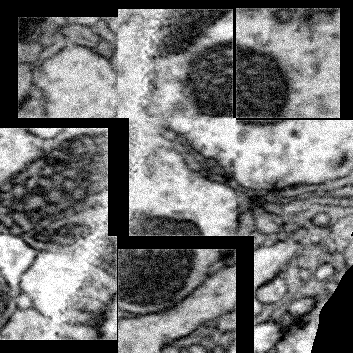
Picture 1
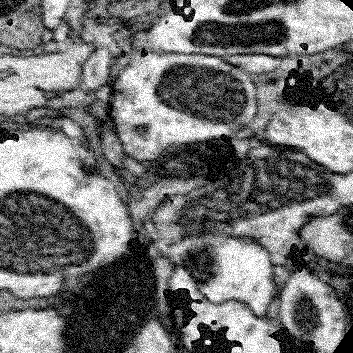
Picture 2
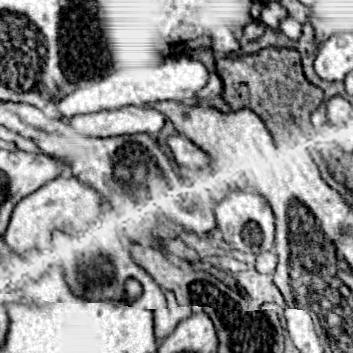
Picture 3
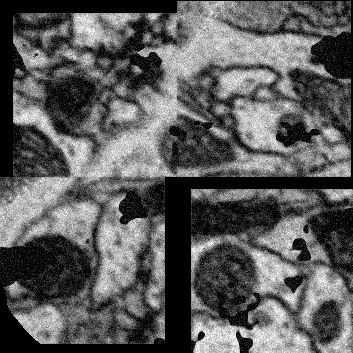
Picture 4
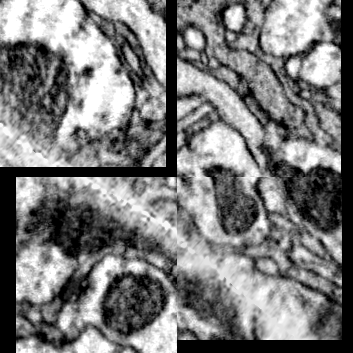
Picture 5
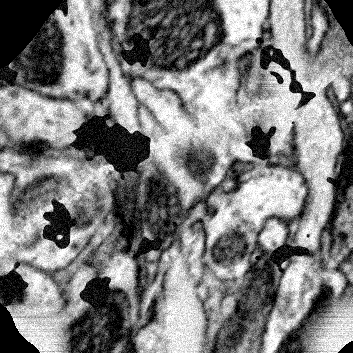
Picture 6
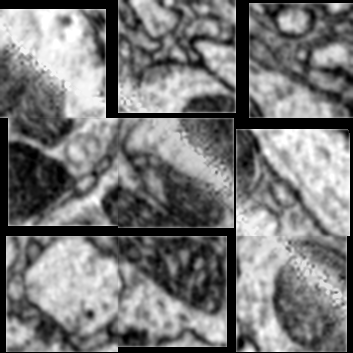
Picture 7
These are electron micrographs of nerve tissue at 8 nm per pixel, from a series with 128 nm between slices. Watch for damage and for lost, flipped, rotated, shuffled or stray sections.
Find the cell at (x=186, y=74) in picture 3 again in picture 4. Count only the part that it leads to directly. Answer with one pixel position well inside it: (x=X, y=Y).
(x=124, y=111)

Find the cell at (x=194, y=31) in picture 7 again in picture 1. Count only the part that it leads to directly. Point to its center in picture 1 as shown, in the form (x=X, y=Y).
(x=271, y=292)

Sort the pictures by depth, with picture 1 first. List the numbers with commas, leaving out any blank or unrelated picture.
1, 7, 2, 5, 6, 4, 3

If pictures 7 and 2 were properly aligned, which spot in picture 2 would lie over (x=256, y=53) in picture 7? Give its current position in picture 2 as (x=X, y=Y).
(x=133, y=19)

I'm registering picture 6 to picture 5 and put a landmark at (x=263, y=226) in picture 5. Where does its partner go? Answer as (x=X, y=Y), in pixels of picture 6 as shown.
(x=238, y=272)

